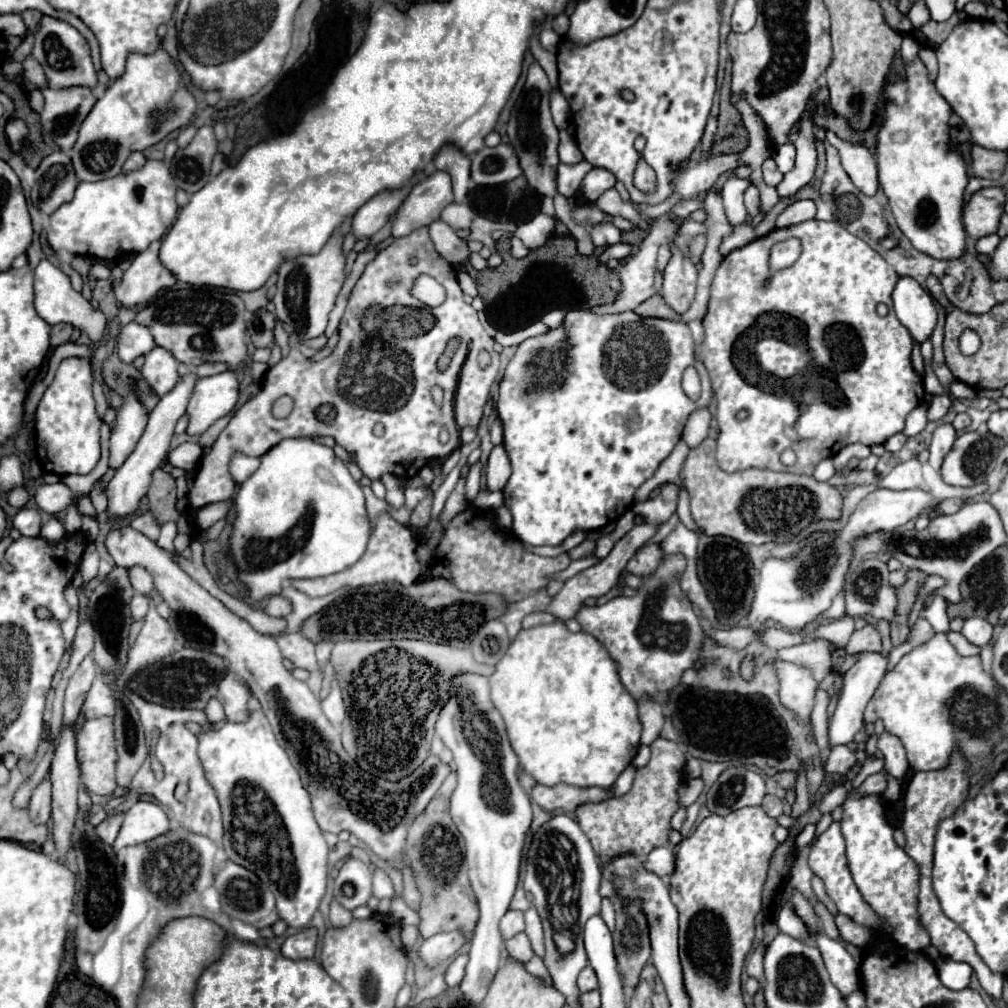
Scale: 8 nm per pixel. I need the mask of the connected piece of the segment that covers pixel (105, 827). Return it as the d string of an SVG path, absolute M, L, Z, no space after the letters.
M117 814L109 820L103 820L97 828L95 828L95 834L97 834L97 840L105 842L105 844L113 844L115 838L117 838L117 832L121 828L121 822L123 822L123 814Z

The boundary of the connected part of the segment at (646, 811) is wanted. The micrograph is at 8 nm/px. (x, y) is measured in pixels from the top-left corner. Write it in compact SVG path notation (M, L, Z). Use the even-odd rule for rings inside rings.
M657 738L651 744L649 764L637 770L633 788L625 796L611 798L599 804L581 804L577 808L579 826L591 840L603 864L609 864L615 854L633 852L639 856L647 856L655 846L667 844L667 834L671 830L669 820L679 808L677 786L685 780L685 764L687 758L679 744Z

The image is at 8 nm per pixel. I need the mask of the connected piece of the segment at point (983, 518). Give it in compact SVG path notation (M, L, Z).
M967 502L959 512L951 516L933 518L925 530L911 530L911 532L887 532L887 534L873 534L871 538L863 538L859 546L855 546L855 562L869 552L885 552L895 556L905 568L919 568L925 574L941 574L945 576L947 584L939 588L939 592L949 598L951 604L961 600L959 584L969 574L969 570L979 564L983 558L993 554L999 546L1007 544L1007 534L1001 522L999 512L989 502Z

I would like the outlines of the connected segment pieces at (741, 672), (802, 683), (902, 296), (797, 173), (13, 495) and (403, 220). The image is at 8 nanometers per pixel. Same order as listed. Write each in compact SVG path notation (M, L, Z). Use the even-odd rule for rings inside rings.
M745 656L745 658L741 660L741 664L739 664L737 676L741 676L743 680L749 682L749 680L753 680L755 672L757 672L757 658L755 658L755 656Z
M775 660L775 674L779 678L779 698L781 704L793 712L797 722L809 722L815 706L817 690L825 690L829 698L835 694L835 678L837 672L831 670L821 682L813 678L813 670L807 666L797 666L793 662Z
M901 276L891 294L899 322L911 332L917 342L931 336L937 322L937 310L931 294L911 276Z
M803 118L801 126L799 126L799 138L795 142L795 148L797 148L795 166L777 184L779 196L791 196L791 194L799 192L799 188L809 184L809 180L815 174L817 152L815 152L815 136L813 136L811 128L813 128L813 122L809 118Z
M15 488L15 490L9 492L7 500L9 500L9 504L11 504L13 508L19 510L19 508L23 508L23 506L29 502L29 494L27 494L25 488Z
M435 170L411 188L407 200L395 216L393 236L407 236L411 230L431 224L451 202L455 202L451 176L443 170Z

